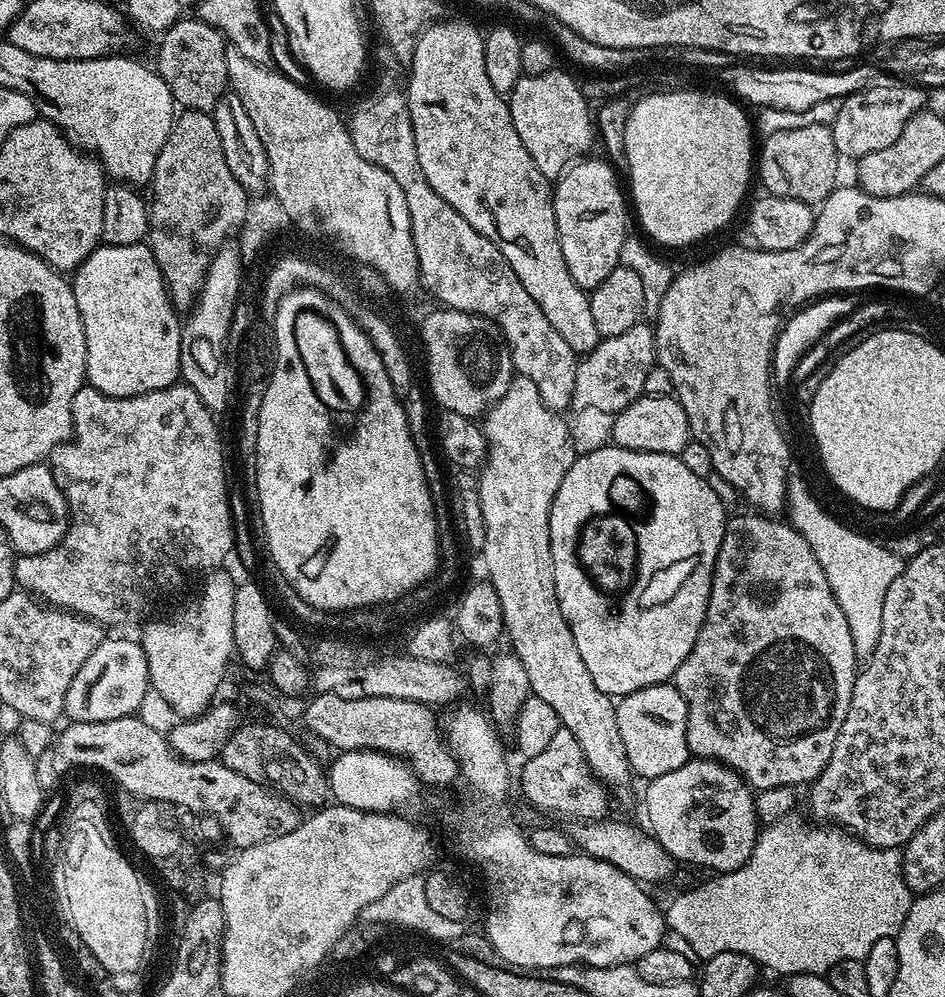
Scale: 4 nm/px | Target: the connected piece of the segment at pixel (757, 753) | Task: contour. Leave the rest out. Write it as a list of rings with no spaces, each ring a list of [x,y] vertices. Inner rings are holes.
[[[768,514],[752,515],[756,516],[736,516],[733,520],[731,517],[724,525],[722,546],[718,550],[718,558],[712,571],[712,589],[706,606],[706,618],[694,642],[694,650],[690,650],[690,654],[686,654],[686,662],[678,666],[674,683],[682,698],[686,698],[686,742],[693,757],[716,760],[719,764],[732,768],[753,790],[778,787],[795,789],[798,784],[811,785],[812,781],[822,774],[826,762],[830,762],[838,730],[842,730],[842,722],[846,722],[846,710],[850,710],[850,698],[858,671],[858,657],[854,650],[854,638],[850,638],[850,626],[846,626],[846,614],[842,614],[842,606],[838,606],[830,590],[830,582],[826,582],[826,574],[822,574],[822,566],[818,566],[818,558],[814,558],[810,542],[806,542],[806,538],[802,538],[802,534],[798,534],[795,528],[783,519],[773,518]]]

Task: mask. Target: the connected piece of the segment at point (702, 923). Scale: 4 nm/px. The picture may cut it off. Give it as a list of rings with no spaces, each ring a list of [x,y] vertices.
[[[796,814],[767,825],[757,835],[754,850],[750,854],[750,858],[746,858],[746,862],[742,866],[738,866],[732,872],[713,875],[711,877],[713,880],[708,880],[705,884],[698,885],[693,892],[684,892],[681,896],[674,897],[669,902],[668,908],[666,904],[663,913],[667,931],[671,935],[673,932],[681,940],[679,943],[697,961],[703,962],[714,958],[714,954],[737,952],[738,954],[746,954],[750,959],[755,960],[761,969],[769,968],[772,972],[781,972],[781,977],[784,978],[794,974],[827,974],[830,966],[838,966],[838,962],[863,960],[866,954],[870,954],[870,946],[874,946],[874,942],[878,942],[878,938],[895,937],[902,926],[902,922],[906,922],[906,914],[912,905],[914,893],[911,888],[906,886],[904,881],[902,866],[900,865],[901,853],[895,848],[871,848],[869,844],[845,832],[839,826],[818,827],[822,828],[811,828],[810,825],[803,824],[796,817]]]

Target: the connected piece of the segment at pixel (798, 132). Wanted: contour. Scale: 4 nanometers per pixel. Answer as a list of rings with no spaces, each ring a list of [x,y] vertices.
[[[827,124],[798,126],[794,130],[769,132],[763,139],[764,145],[758,148],[758,180],[760,176],[764,183],[763,191],[813,206],[823,205],[825,198],[837,187],[836,175],[842,165],[842,157],[834,146],[831,127]]]

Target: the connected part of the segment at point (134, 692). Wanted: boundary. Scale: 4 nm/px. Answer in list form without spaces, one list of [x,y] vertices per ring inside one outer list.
[[[116,636],[101,640],[98,650],[82,662],[82,670],[74,674],[70,690],[66,690],[63,715],[78,723],[102,723],[139,713],[144,695],[149,695],[148,663],[143,643]]]

